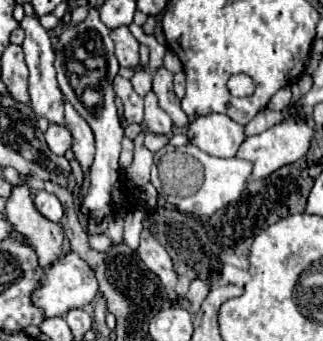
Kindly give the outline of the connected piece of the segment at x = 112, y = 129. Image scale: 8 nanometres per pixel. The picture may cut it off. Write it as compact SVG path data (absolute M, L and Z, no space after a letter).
M109 42L109 46L105 46L105 60L107 60L107 84L105 84L105 88L103 88L103 96L105 96L105 98L103 98L99 104L87 108L87 106L77 98L77 94L75 94L75 90L71 88L71 82L69 82L69 78L67 78L67 64L65 64L65 62L67 62L67 56L65 56L65 50L57 50L57 58L55 58L59 88L61 88L63 96L65 96L65 100L71 102L71 104L75 106L75 110L87 120L87 124L91 126L91 130L93 130L93 134L95 134L95 142L97 142L95 160L93 160L91 168L89 168L89 190L87 190L87 194L85 194L85 198L83 198L83 206L89 210L89 218L87 218L89 226L87 226L87 232L91 232L91 234L105 234L105 232L107 232L107 220L113 216L113 210L111 210L111 204L109 204L109 200L111 200L111 190L113 190L113 184L117 184L119 178L121 178L121 172L119 172L119 170L121 170L121 168L119 168L119 154L121 154L123 128L121 128L121 122L119 122L119 116L117 116L115 92L113 92L113 86L111 86L111 82L113 82L113 78L117 76L117 70L119 70L119 62L117 62L115 54L113 54L111 42Z

